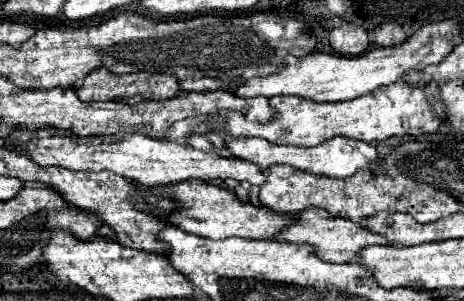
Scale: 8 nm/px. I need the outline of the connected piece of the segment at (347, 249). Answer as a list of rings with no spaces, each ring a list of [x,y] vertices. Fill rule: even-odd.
[[[308,208],[298,214],[298,222],[294,222],[288,230],[276,236],[276,240],[282,242],[296,242],[296,244],[312,244],[318,256],[326,262],[336,262],[336,264],[348,264],[348,262],[360,262],[360,250],[370,244],[390,244],[386,238],[380,234],[352,222],[346,218],[338,218],[328,214],[322,208]]]

